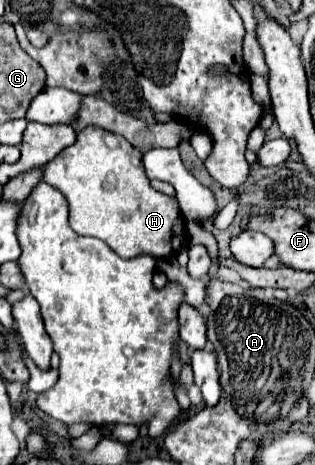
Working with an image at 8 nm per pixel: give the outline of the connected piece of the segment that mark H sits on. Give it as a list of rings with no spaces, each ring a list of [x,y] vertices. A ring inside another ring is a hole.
[[[87,127],[77,133],[77,141],[63,149],[53,161],[45,165],[43,181],[59,189],[69,201],[69,223],[79,235],[89,235],[105,241],[119,257],[131,259],[141,253],[151,257],[175,257],[187,245],[187,233],[181,219],[179,205],[173,197],[155,191],[149,185],[141,165],[141,151],[137,151],[121,135],[109,133],[99,127]]]

